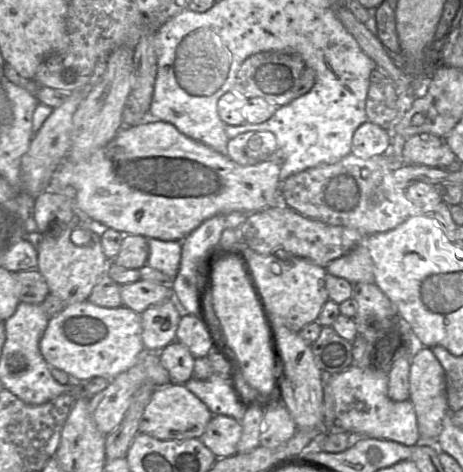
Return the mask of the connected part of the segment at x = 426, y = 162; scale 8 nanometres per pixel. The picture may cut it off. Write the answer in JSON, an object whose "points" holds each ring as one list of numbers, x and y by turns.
{"points":[[417,135,402,147,402,162,406,165,436,168,444,140,432,135]]}

